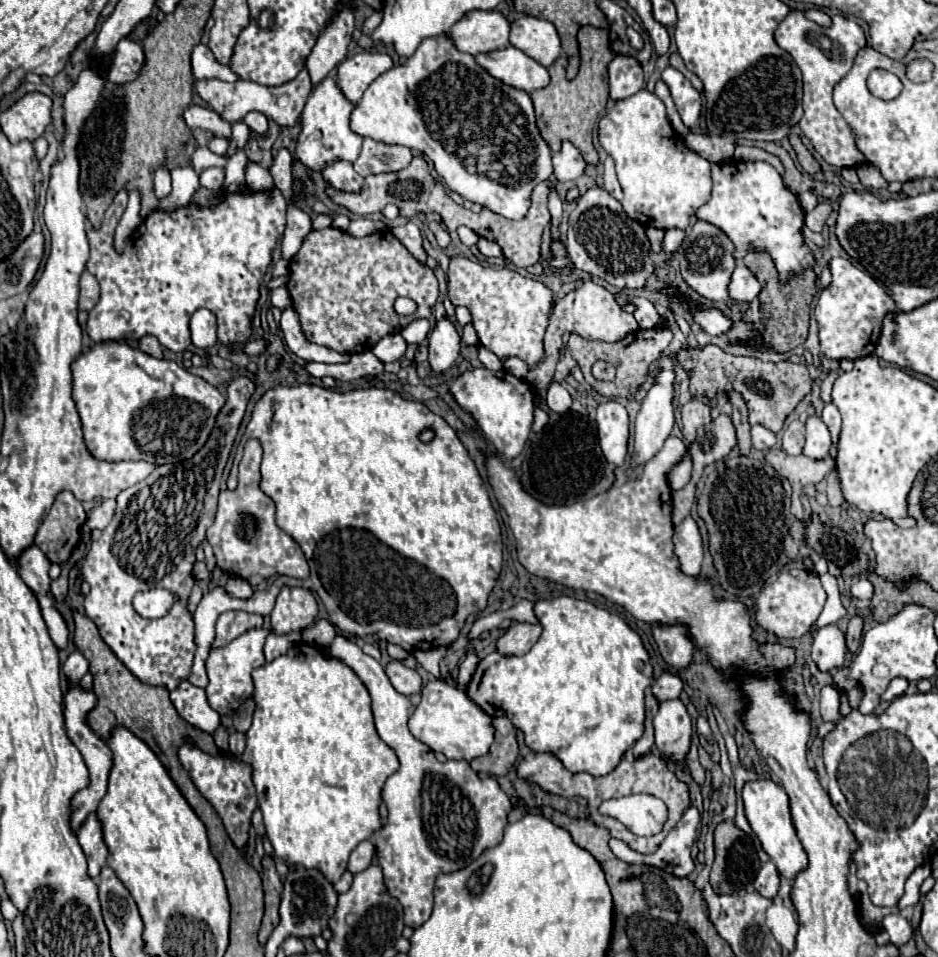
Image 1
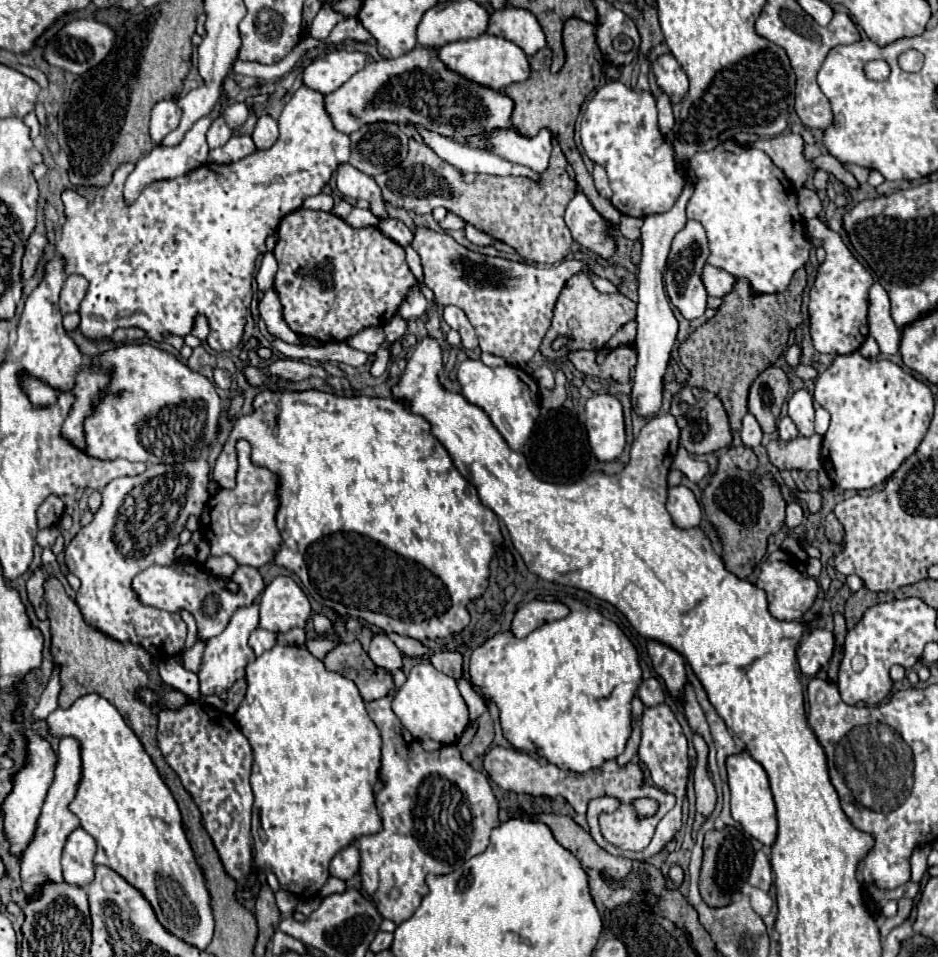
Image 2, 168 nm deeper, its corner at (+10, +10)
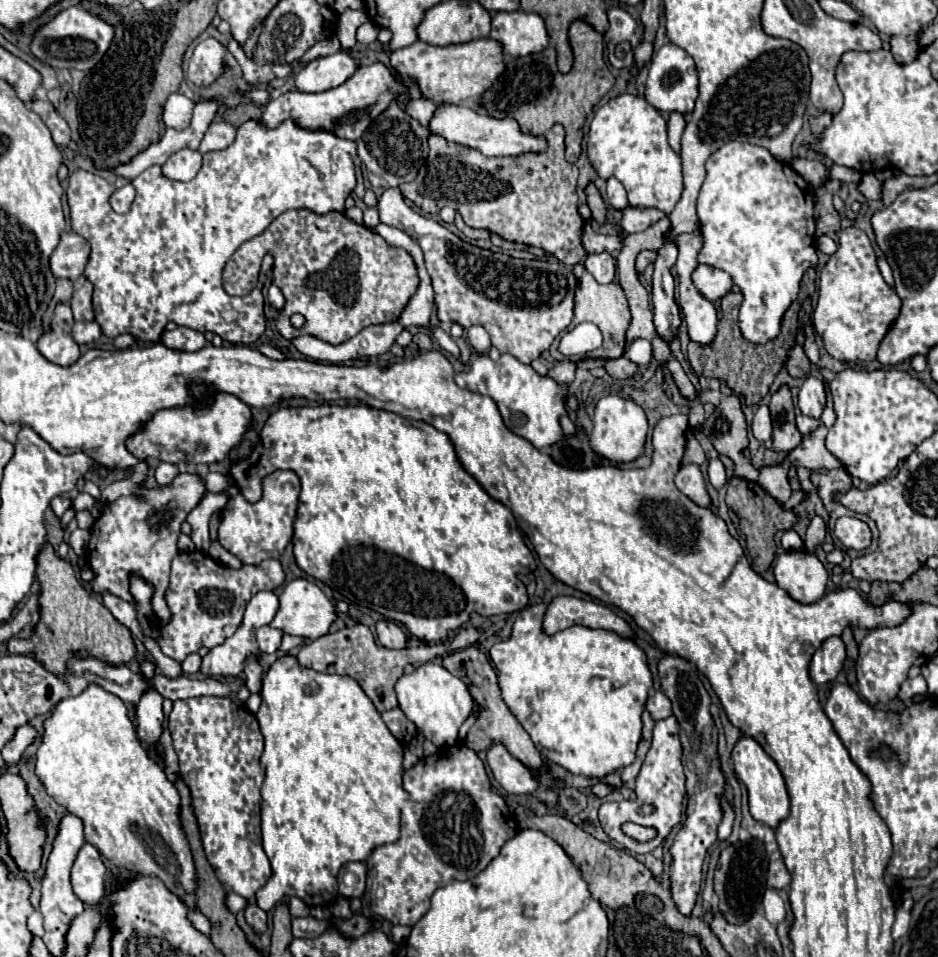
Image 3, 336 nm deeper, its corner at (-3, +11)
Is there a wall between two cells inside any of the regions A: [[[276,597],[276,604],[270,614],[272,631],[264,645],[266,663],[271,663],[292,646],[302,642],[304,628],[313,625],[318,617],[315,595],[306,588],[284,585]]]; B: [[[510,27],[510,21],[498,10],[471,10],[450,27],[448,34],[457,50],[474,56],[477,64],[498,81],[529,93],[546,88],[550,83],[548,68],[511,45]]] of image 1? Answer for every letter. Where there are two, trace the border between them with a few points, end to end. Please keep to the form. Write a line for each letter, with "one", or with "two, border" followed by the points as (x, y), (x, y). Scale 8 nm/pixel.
A: two, border (272, 631), (276, 633), (297, 631), (299, 633)
B: two, border (512, 45), (503, 49), (477, 53), (474, 56)

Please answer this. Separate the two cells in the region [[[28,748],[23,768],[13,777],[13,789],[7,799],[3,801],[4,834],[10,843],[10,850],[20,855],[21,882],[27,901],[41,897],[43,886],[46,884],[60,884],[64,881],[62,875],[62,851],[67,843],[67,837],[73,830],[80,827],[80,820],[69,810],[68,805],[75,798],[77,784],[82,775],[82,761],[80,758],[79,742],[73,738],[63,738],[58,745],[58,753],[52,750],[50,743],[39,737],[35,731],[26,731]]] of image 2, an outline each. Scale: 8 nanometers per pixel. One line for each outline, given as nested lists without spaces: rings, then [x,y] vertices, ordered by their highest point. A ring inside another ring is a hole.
[[[26,731],[28,748],[26,760],[23,768],[13,777],[13,789],[7,799],[3,801],[2,811],[4,813],[4,834],[10,843],[10,850],[15,855],[22,855],[25,848],[31,843],[34,836],[37,819],[41,812],[41,807],[51,783],[53,783],[57,755],[52,750],[50,743],[39,737],[35,731]]]
[[[63,738],[59,742],[58,748],[53,783],[51,783],[43,807],[41,807],[31,843],[21,855],[20,875],[27,901],[39,899],[44,885],[60,884],[64,881],[61,867],[62,851],[67,843],[67,837],[73,830],[80,827],[79,818],[68,807],[75,798],[77,784],[82,775],[79,742],[73,738]]]

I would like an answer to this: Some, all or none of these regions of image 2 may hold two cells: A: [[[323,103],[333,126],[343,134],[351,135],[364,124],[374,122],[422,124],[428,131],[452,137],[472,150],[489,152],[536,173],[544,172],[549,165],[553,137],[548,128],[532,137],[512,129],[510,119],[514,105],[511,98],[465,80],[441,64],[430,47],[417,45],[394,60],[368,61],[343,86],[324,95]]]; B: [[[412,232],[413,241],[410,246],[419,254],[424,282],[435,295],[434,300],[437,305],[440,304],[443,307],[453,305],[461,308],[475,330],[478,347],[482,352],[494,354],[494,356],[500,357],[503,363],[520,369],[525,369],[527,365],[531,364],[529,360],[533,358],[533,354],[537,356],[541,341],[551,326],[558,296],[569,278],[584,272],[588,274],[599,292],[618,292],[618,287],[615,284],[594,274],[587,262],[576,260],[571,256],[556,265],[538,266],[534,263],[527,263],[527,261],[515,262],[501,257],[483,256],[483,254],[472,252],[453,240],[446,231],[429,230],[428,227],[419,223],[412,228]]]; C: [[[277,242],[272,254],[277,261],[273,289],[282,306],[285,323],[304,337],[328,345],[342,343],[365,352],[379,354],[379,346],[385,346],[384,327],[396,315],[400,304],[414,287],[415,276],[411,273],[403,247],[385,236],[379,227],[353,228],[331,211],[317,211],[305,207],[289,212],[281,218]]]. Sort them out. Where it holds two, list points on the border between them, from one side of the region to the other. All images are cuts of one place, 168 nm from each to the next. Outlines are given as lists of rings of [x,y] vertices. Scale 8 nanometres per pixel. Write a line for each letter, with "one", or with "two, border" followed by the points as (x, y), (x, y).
A: two, border (511, 128), (488, 128), (468, 135), (462, 142)
B: one
C: two, border (383, 327), (380, 325), (367, 326), (345, 340)

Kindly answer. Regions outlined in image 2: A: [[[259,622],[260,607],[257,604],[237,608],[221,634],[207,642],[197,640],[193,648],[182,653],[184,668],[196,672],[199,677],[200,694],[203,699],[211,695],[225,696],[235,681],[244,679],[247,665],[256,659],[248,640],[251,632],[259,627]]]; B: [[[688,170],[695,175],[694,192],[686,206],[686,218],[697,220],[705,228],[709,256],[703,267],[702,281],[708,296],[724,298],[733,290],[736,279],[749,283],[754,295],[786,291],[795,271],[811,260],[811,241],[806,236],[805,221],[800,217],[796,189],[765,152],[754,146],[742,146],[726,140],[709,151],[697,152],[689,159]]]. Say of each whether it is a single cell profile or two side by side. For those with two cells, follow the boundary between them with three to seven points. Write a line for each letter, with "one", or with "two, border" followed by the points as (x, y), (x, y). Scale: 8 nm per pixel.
A: two, border (204, 642), (201, 657), (197, 672)
B: two, border (707, 263), (720, 267), (736, 278)

